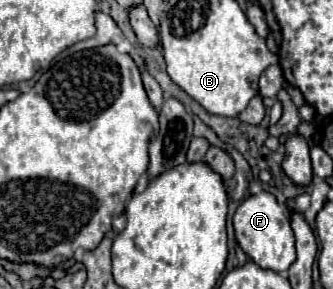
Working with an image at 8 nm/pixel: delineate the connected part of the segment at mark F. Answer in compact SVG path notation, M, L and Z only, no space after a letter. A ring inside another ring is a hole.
M268 192L250 196L238 206L238 210L234 214L234 232L236 232L236 242L240 244L240 248L260 268L284 272L296 260L294 232L292 232L290 220L288 220L286 212L280 208L280 204L276 202L276 198Z

